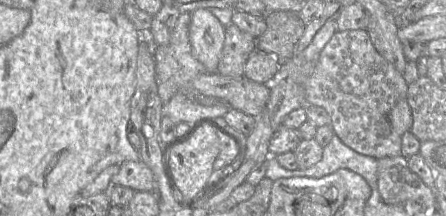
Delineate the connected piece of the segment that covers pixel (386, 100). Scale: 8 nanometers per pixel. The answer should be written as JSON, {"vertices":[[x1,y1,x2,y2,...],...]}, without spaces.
{"vertices":[[367,30,337,31,320,52,317,65,306,83,307,105,323,107,331,118,331,125,344,144,354,151,374,157,396,157,402,153,402,137,391,127,388,116,391,109,401,100,407,99,408,84,402,73,397,71,374,47]]}

